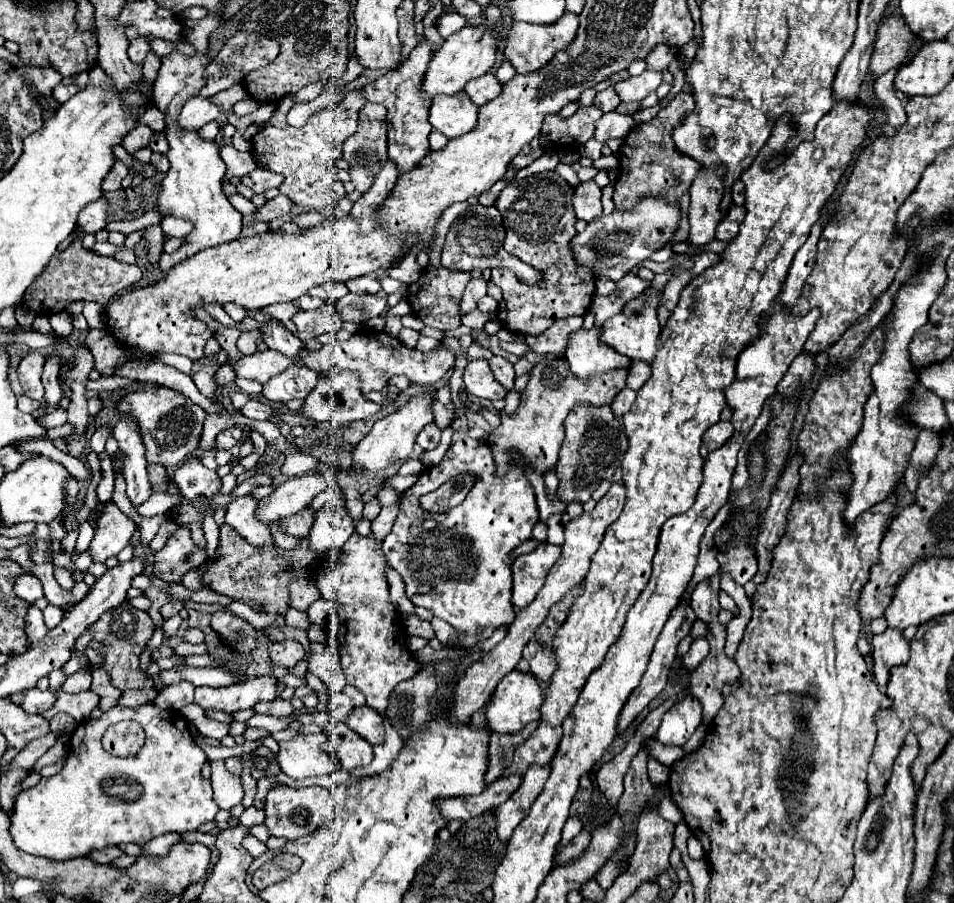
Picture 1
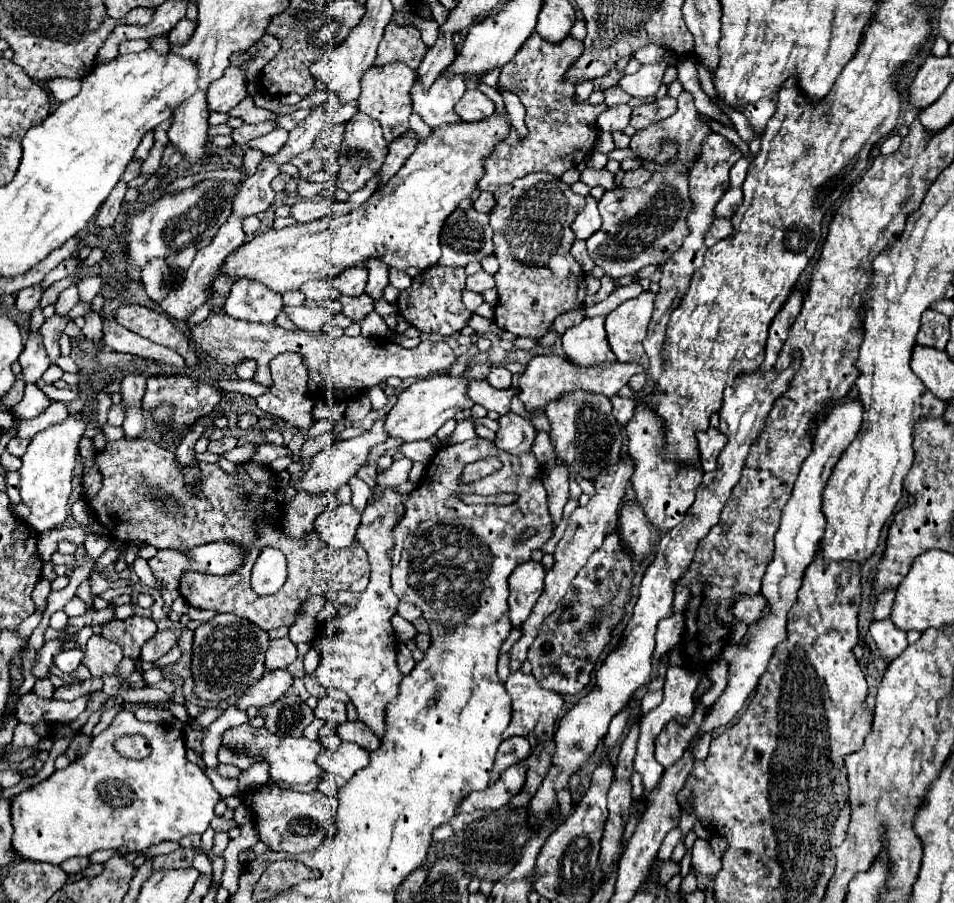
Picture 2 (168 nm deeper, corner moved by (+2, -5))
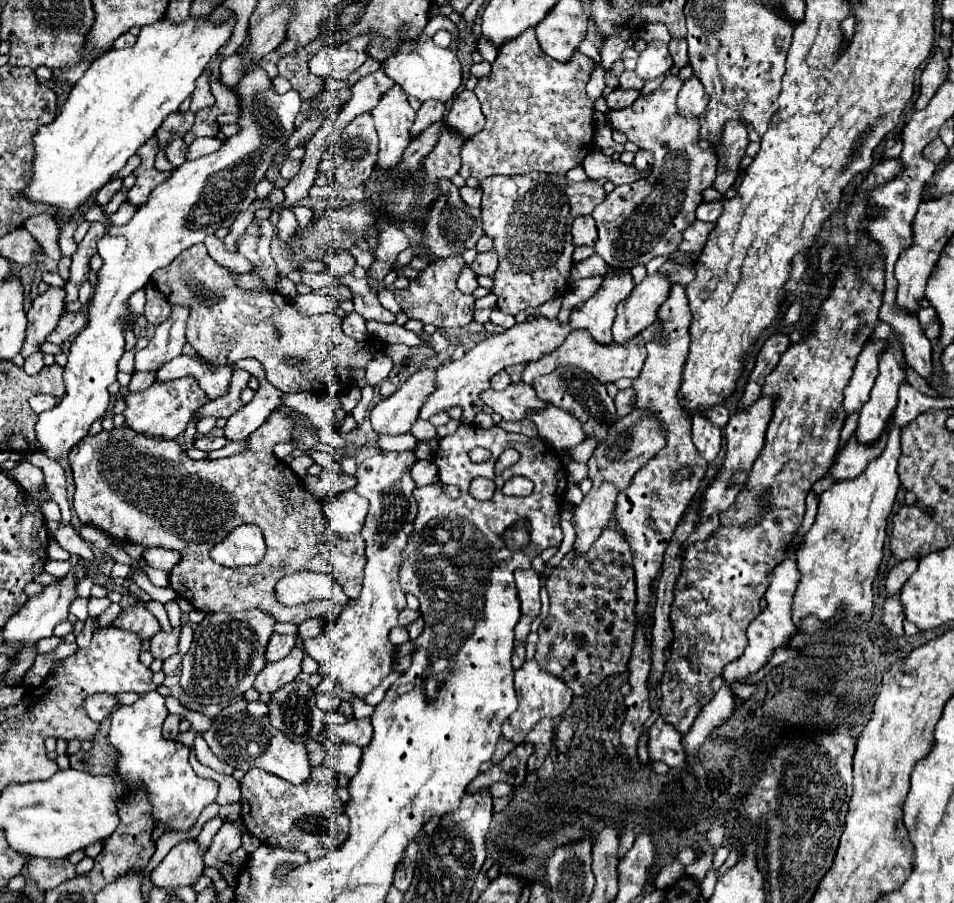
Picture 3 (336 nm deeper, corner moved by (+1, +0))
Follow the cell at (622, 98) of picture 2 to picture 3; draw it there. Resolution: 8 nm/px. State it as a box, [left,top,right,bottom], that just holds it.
[620,69,644,89]

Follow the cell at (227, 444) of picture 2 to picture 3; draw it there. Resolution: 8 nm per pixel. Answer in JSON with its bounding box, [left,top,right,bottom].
[194,435,228,451]

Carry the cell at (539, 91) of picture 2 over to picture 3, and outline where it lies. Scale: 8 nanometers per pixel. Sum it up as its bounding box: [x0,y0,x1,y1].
[458,29,594,179]

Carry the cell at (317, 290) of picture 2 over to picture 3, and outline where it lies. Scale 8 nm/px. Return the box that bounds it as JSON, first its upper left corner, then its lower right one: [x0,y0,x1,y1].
[302,273,334,289]

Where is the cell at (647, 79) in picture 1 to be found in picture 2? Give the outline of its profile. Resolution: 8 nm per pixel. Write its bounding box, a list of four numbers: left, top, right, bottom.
[619,64,667,98]

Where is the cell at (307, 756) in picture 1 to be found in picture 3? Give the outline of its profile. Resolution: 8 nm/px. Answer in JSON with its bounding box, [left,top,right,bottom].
[202,711,310,785]

